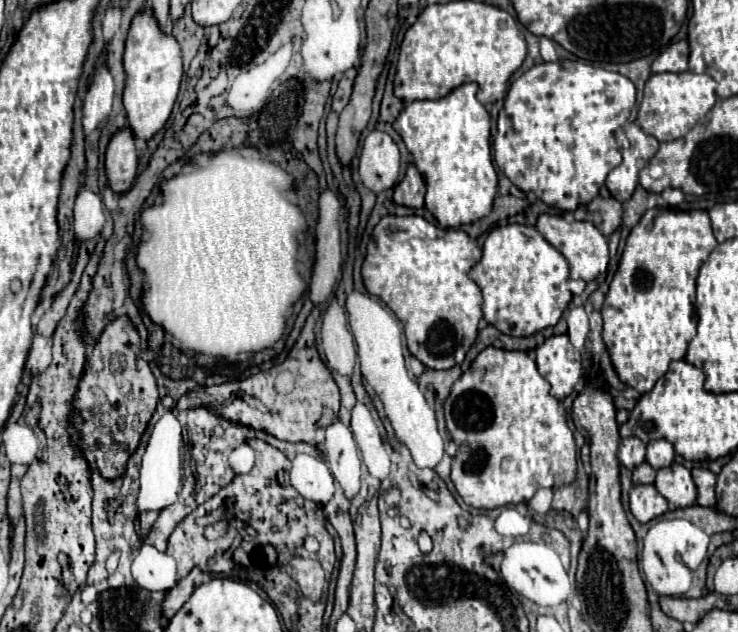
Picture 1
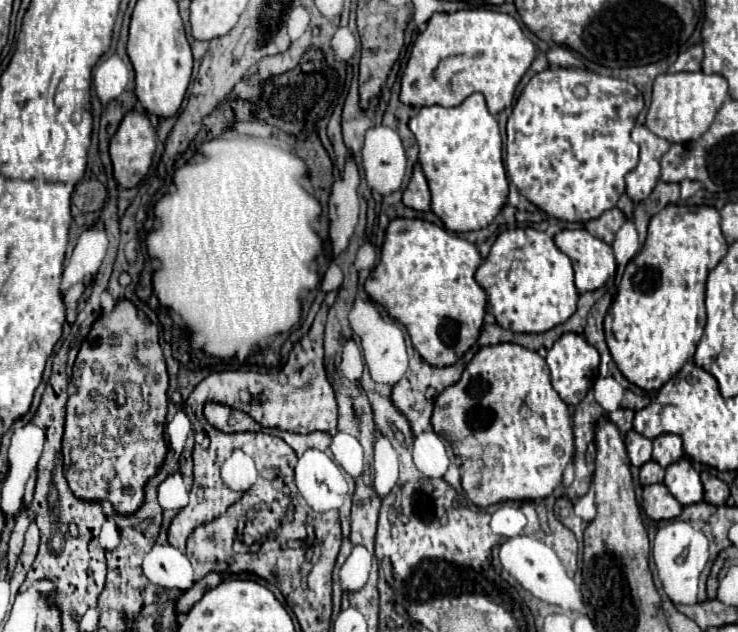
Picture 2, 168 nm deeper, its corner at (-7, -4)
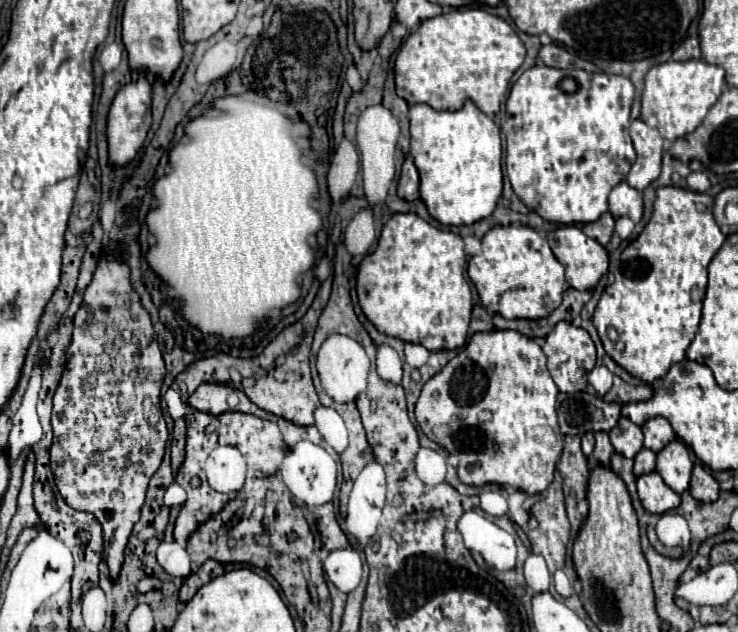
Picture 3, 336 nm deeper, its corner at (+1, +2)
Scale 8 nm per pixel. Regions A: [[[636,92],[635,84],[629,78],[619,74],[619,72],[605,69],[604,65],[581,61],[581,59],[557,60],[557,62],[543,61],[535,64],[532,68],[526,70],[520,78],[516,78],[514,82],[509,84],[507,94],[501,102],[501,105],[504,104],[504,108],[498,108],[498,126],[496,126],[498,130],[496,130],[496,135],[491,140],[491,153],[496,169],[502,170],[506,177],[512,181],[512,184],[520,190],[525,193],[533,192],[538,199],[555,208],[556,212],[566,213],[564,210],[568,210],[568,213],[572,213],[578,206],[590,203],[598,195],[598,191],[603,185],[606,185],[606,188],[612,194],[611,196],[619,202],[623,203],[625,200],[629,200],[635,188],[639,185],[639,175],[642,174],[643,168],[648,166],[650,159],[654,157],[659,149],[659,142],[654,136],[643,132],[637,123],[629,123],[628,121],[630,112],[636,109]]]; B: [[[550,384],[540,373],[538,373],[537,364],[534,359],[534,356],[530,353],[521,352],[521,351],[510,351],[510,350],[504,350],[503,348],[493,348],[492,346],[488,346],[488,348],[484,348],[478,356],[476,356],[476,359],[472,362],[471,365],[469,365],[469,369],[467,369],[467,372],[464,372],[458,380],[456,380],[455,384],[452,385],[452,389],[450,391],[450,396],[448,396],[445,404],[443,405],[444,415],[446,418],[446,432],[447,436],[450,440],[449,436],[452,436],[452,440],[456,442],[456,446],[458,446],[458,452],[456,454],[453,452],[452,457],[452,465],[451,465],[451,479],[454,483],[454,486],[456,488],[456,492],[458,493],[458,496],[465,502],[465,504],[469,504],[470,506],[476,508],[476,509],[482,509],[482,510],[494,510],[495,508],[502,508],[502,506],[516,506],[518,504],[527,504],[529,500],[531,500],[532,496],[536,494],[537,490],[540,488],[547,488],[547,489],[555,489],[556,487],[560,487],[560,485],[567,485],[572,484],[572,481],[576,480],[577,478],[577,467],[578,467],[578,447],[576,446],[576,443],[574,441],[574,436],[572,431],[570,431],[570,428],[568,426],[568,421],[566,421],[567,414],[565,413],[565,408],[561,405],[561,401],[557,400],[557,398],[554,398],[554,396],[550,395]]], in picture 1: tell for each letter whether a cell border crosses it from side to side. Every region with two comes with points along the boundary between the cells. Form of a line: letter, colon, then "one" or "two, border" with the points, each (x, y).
A: two, border (628, 122), (624, 129), (628, 145), (620, 151), (622, 158), (605, 177), (605, 184)
B: one

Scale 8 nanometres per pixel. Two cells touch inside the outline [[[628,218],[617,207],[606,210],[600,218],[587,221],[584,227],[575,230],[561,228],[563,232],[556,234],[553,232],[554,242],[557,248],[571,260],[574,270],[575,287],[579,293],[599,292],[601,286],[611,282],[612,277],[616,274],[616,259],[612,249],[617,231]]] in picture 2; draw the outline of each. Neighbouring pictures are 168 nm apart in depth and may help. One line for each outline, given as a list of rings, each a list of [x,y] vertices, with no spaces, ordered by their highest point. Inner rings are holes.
[[[617,207],[606,210],[600,218],[587,221],[584,227],[590,234],[603,240],[603,242],[612,245],[617,231],[628,218]]]
[[[585,227],[561,230],[563,232],[559,234],[553,232],[554,242],[571,260],[578,292],[599,292],[599,288],[607,280],[608,283],[611,282],[616,274],[616,259],[612,245],[593,236]]]

